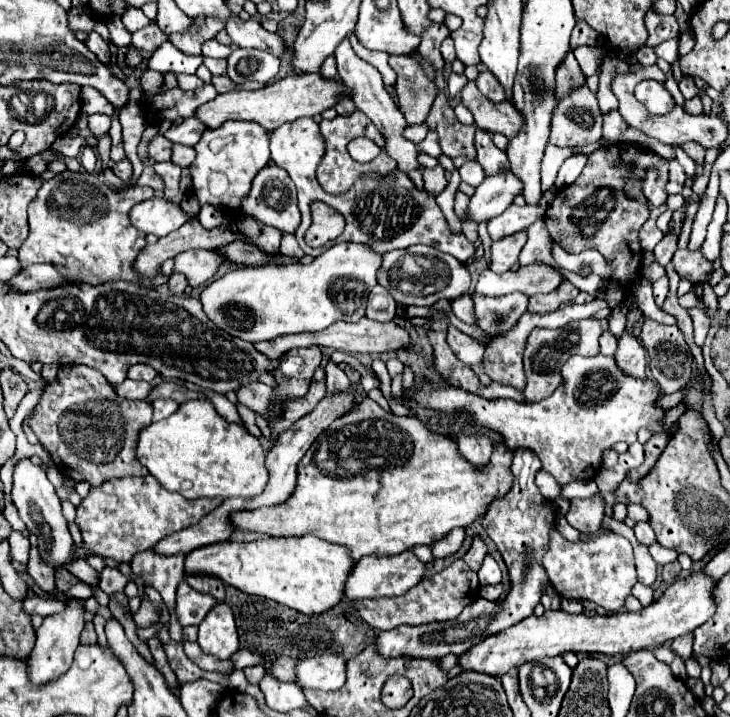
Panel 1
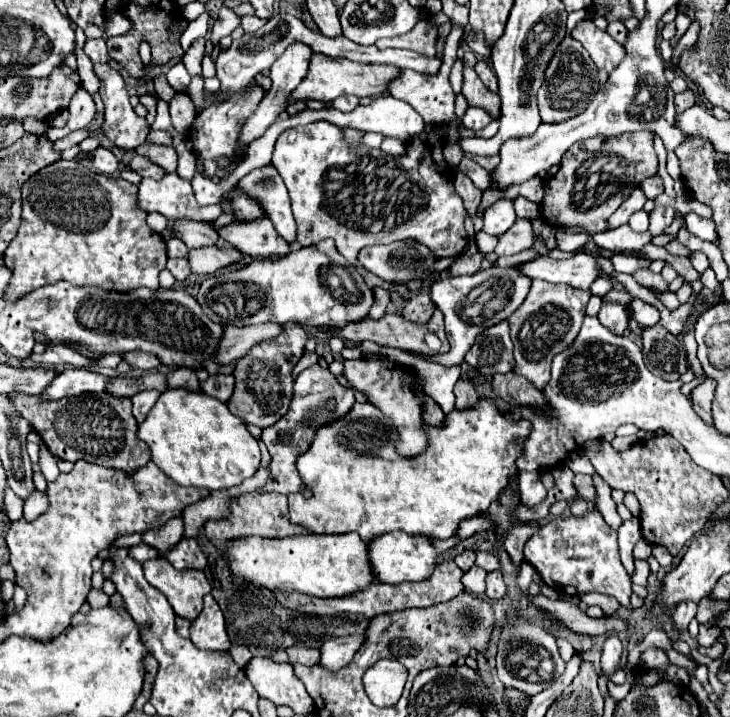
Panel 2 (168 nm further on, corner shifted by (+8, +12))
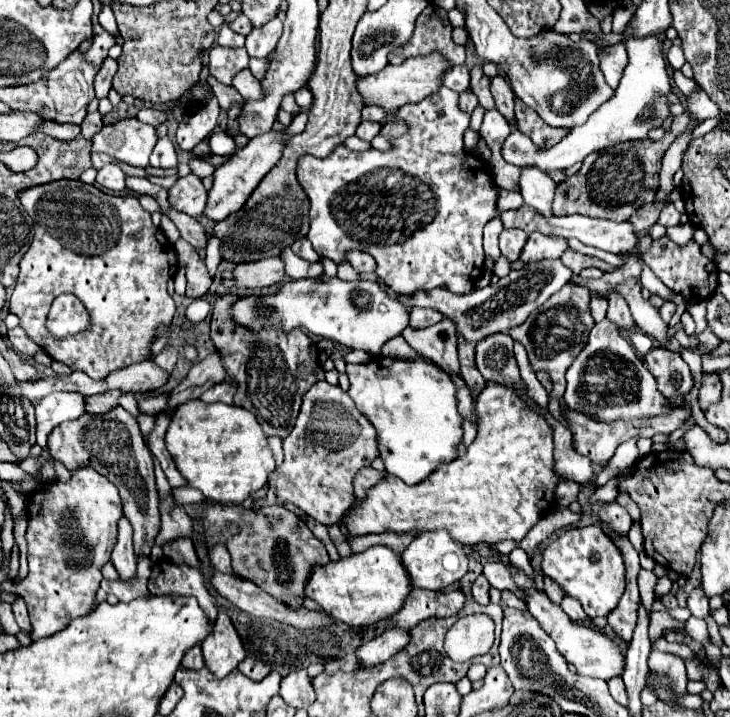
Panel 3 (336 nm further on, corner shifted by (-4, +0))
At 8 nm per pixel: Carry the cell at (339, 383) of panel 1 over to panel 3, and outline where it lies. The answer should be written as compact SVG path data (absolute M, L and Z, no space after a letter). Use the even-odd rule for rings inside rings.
M325 380L315 382L305 398L291 434L283 440L285 462L269 478L265 500L255 500L253 510L263 506L295 504L311 518L331 526L353 504L353 476L379 456L375 428L357 410L349 394Z

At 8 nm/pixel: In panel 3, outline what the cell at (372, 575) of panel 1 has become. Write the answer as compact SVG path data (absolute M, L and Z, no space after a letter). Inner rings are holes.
M435 530L433 534L419 534L401 554L401 562L409 574L413 588L433 590L433 592L441 592L447 586L459 582L467 572L467 556L463 552L463 546L453 542L449 534L441 530Z

